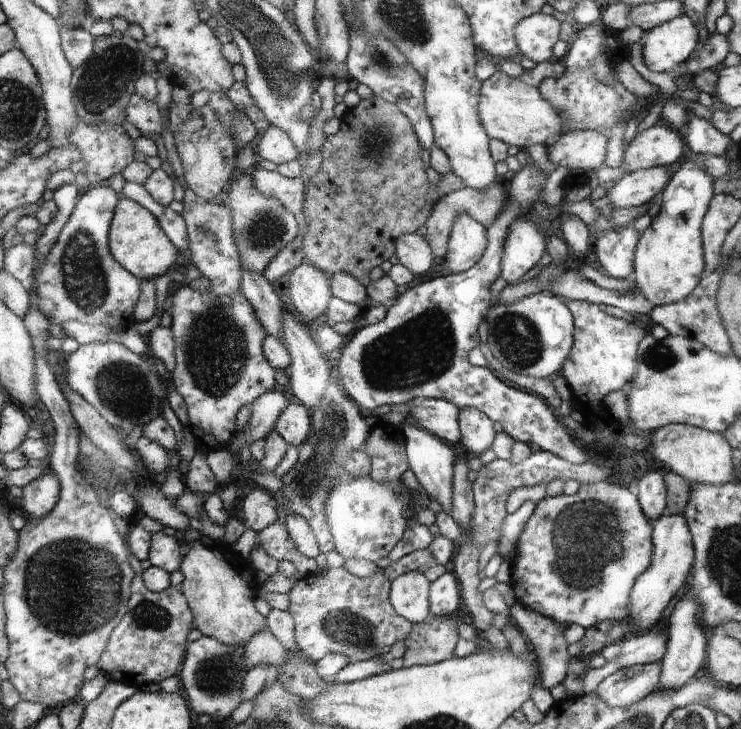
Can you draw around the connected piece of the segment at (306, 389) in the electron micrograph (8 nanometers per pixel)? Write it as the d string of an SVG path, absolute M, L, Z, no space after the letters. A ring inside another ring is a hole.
M284 312L285 332L284 344L291 356L291 363L287 369L289 376L289 386L292 394L298 398L299 402L306 405L306 408L314 411L321 407L325 400L326 390L328 390L328 368L326 368L326 360L322 358L318 346L312 342L312 338L308 336L306 328L302 324L294 322L294 316L288 312Z

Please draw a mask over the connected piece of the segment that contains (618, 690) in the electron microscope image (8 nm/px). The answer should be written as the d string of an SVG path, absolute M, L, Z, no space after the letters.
M659 663L632 665L613 672L595 693L611 707L628 708L654 692L659 678Z

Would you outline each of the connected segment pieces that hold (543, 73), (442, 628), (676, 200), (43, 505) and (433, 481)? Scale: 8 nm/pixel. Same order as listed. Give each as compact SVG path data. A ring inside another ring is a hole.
M546 61L536 63L534 68L524 69L519 77L511 77L499 68L491 74L480 86L480 122L490 139L498 139L509 146L529 148L534 144L548 144L549 140L560 137L570 128L564 128L566 114L554 108L550 100L541 94L542 80L564 76L563 61Z
M434 616L420 624L414 624L410 634L403 640L406 652L403 666L431 665L454 657L454 646L458 642L457 624L464 624L464 616L450 618Z
M687 152L678 170L664 187L660 212L639 234L634 252L632 281L652 304L680 302L696 290L705 271L702 224L714 196L714 180L698 166L697 154Z
M48 469L38 480L23 489L22 506L32 516L47 517L60 502L62 483L56 472Z
M413 420L401 426L406 433L406 452L409 452L410 468L416 475L424 492L435 500L439 509L447 515L452 510L452 468L454 468L454 452L434 436L433 433L418 426Z

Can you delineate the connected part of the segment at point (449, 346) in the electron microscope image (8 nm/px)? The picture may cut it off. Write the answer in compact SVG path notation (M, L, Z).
M526 164L522 166L519 171L513 176L511 181L508 183L508 204L502 208L502 212L498 214L498 220L494 220L494 224L490 224L487 230L489 233L489 243L486 246L486 250L484 254L482 254L482 260L476 264L476 266L470 268L466 272L462 273L453 273L448 276L441 276L437 278L433 278L426 282L422 282L417 286L412 286L412 288L408 288L404 293L399 294L398 300L396 300L396 304L391 306L387 310L387 315L384 320L377 322L376 324L366 325L361 329L357 328L352 334L351 339L348 344L346 344L344 348L344 353L342 354L342 358L340 358L340 362L338 362L338 370L340 371L339 380L342 380L342 386L346 388L346 392L349 392L350 398L356 402L356 404L361 405L362 408L368 408L368 410L374 410L374 408L378 408L378 406L382 406L383 404L407 404L408 401L420 398L430 398L430 399L444 399L452 402L452 404L457 405L459 409L462 408L474 408L486 414L486 416L490 417L490 420L493 422L501 422L504 427L505 433L514 440L514 442L523 442L528 443L534 446L536 449L540 448L542 451L552 452L552 454L556 454L556 456L562 456L564 460L568 460L568 462L590 462L588 460L588 454L584 452L584 446L580 448L568 434L566 434L566 430L562 428L562 424L560 424L560 428L558 428L558 420L552 416L552 411L546 403L542 401L542 398L536 396L536 394L529 394L528 392L522 392L522 390L515 389L506 385L502 380L496 377L491 371L489 367L479 367L472 366L470 362L468 362L468 352L474 348L474 346L478 346L478 334L476 334L476 330L478 330L478 324L480 324L480 320L486 316L486 312L488 312L488 308L490 308L490 300L492 300L491 288L490 284L500 276L500 256L502 256L502 250L504 250L504 240L506 240L506 236L508 236L508 230L510 230L510 226L514 224L514 220L516 218L524 216L526 212L529 212L532 204L534 202L540 201L540 196L542 195L543 187L545 186L545 180L548 178L544 170L541 170L538 165L529 166Z

